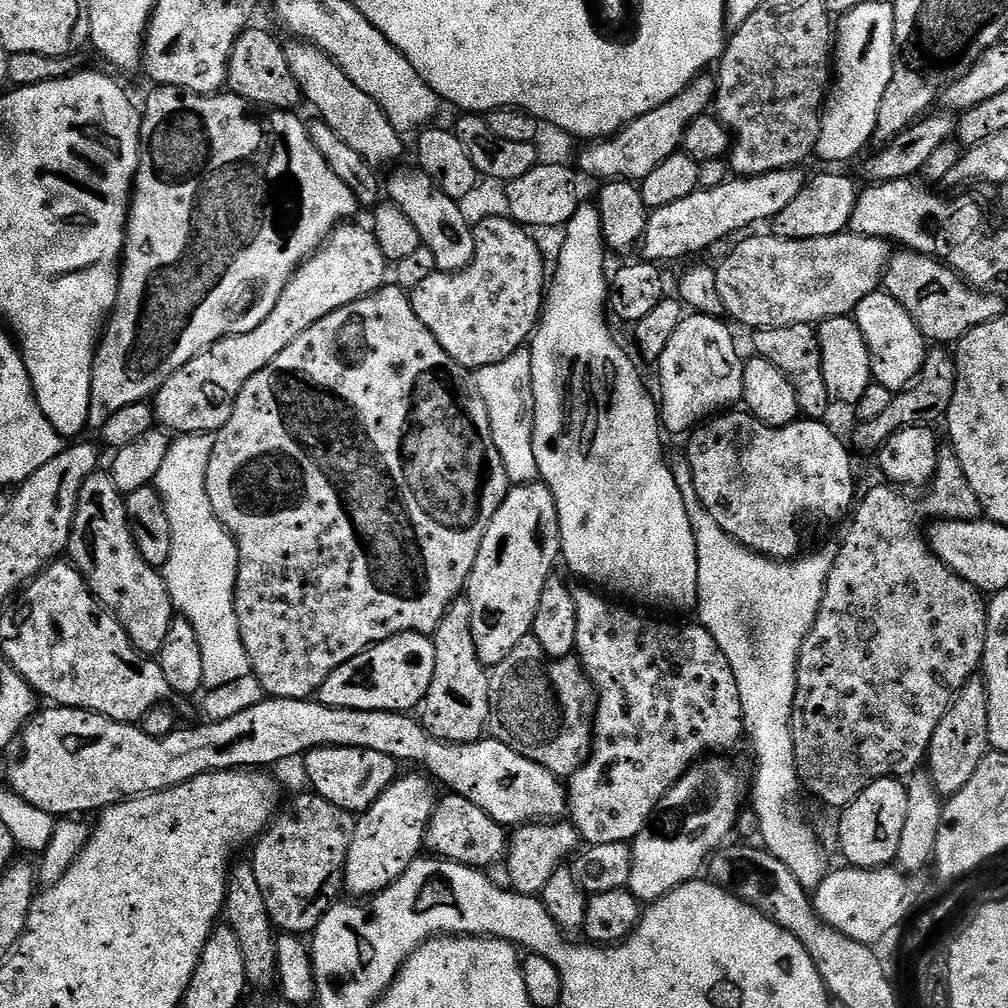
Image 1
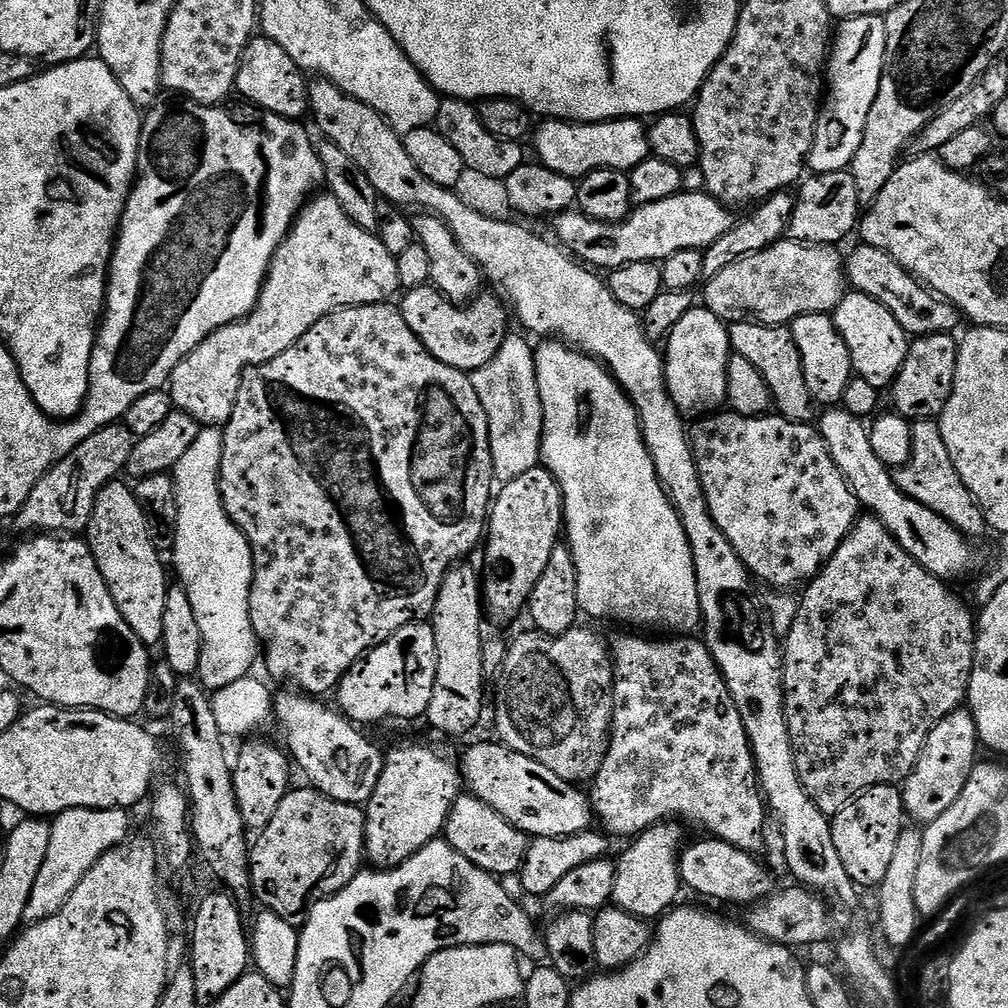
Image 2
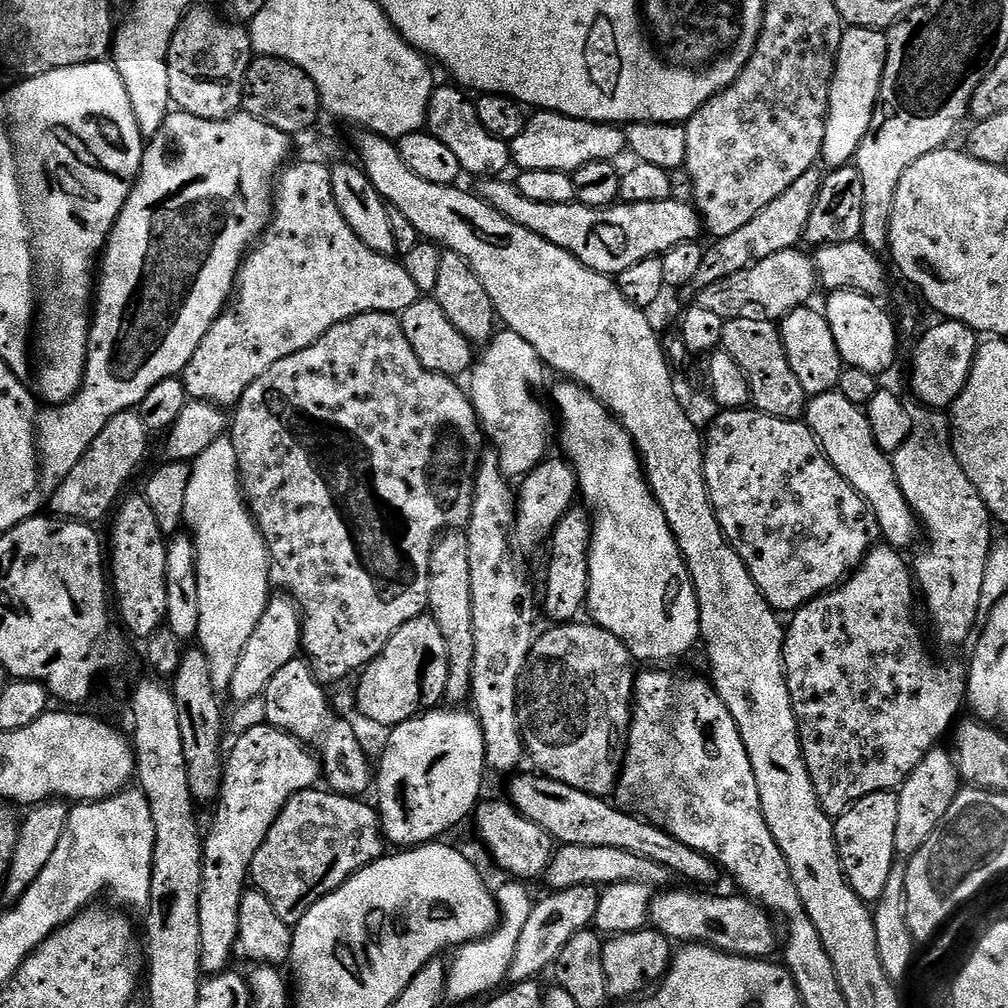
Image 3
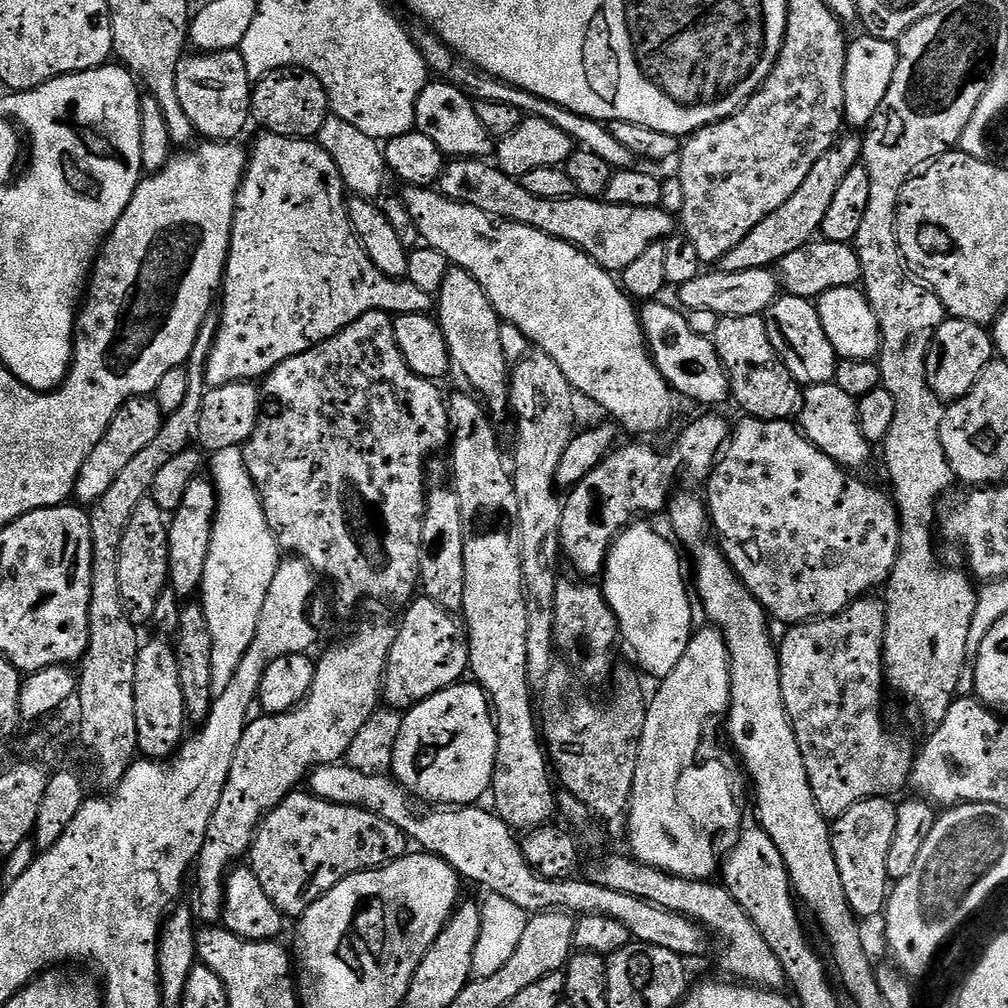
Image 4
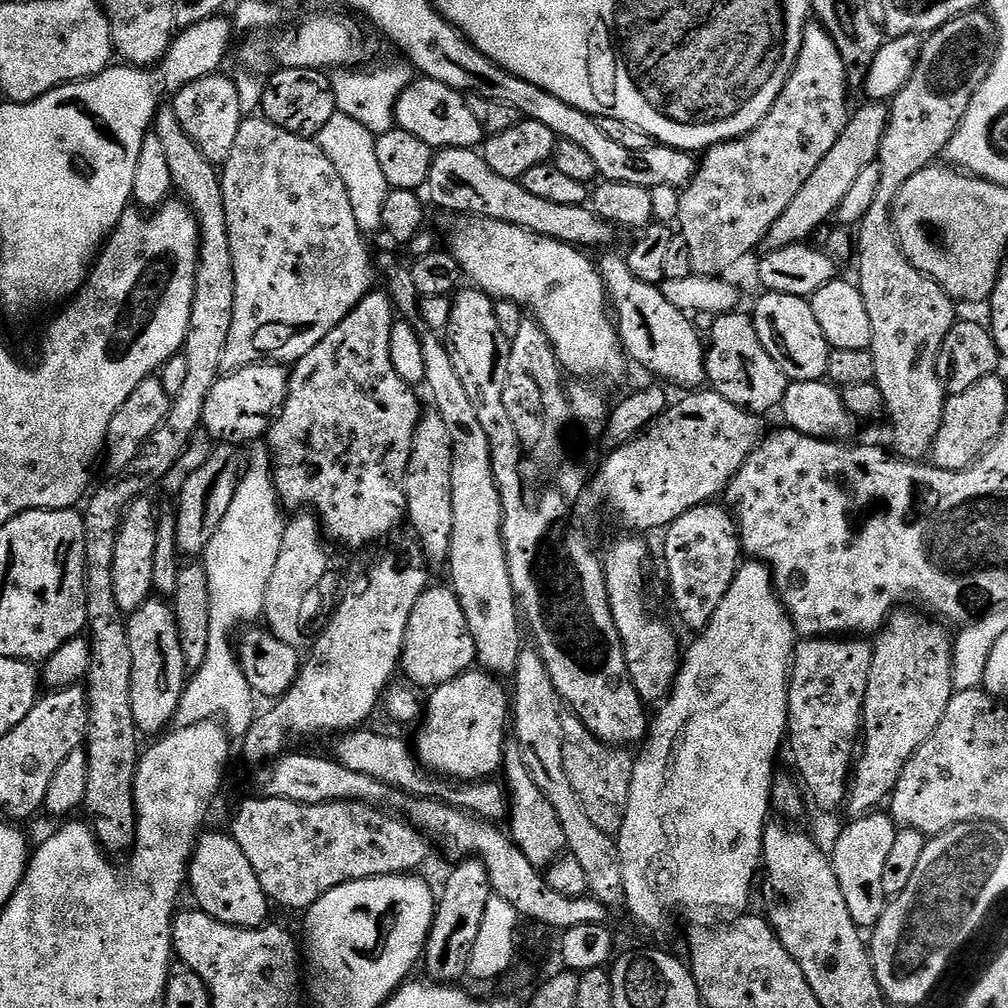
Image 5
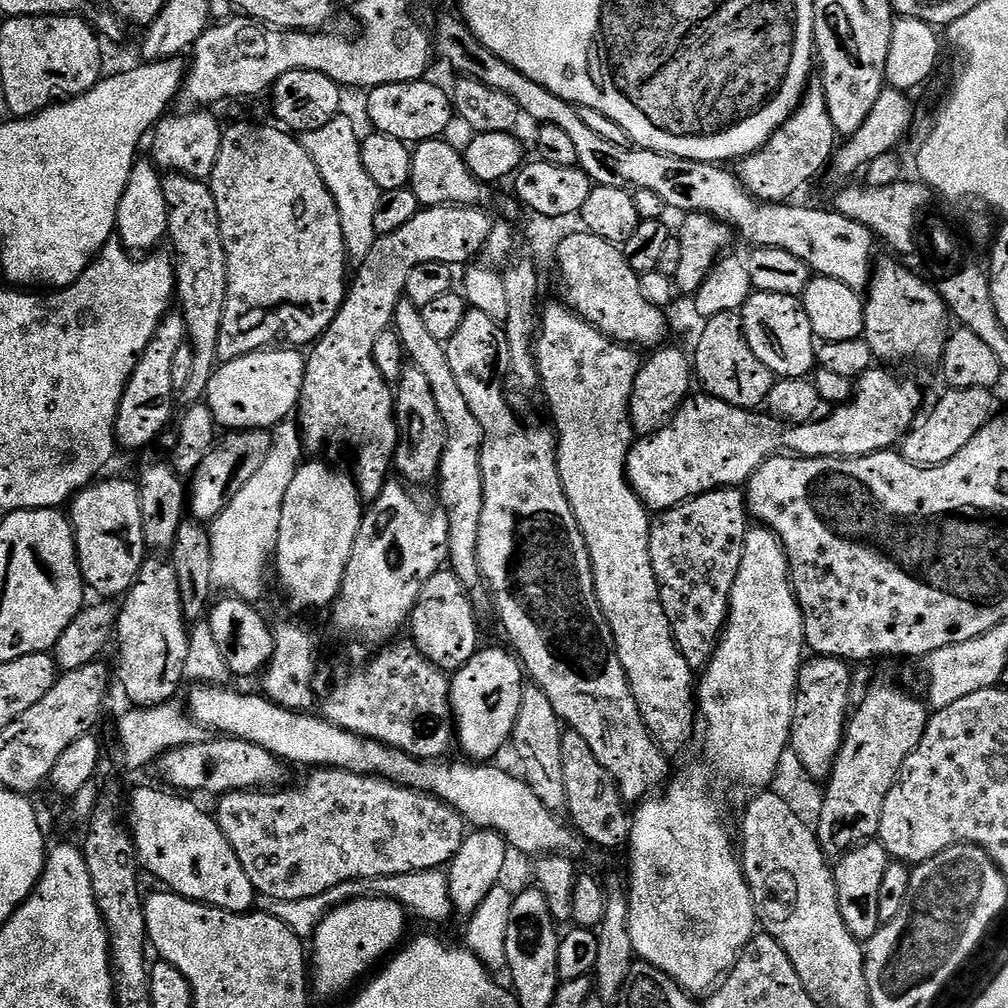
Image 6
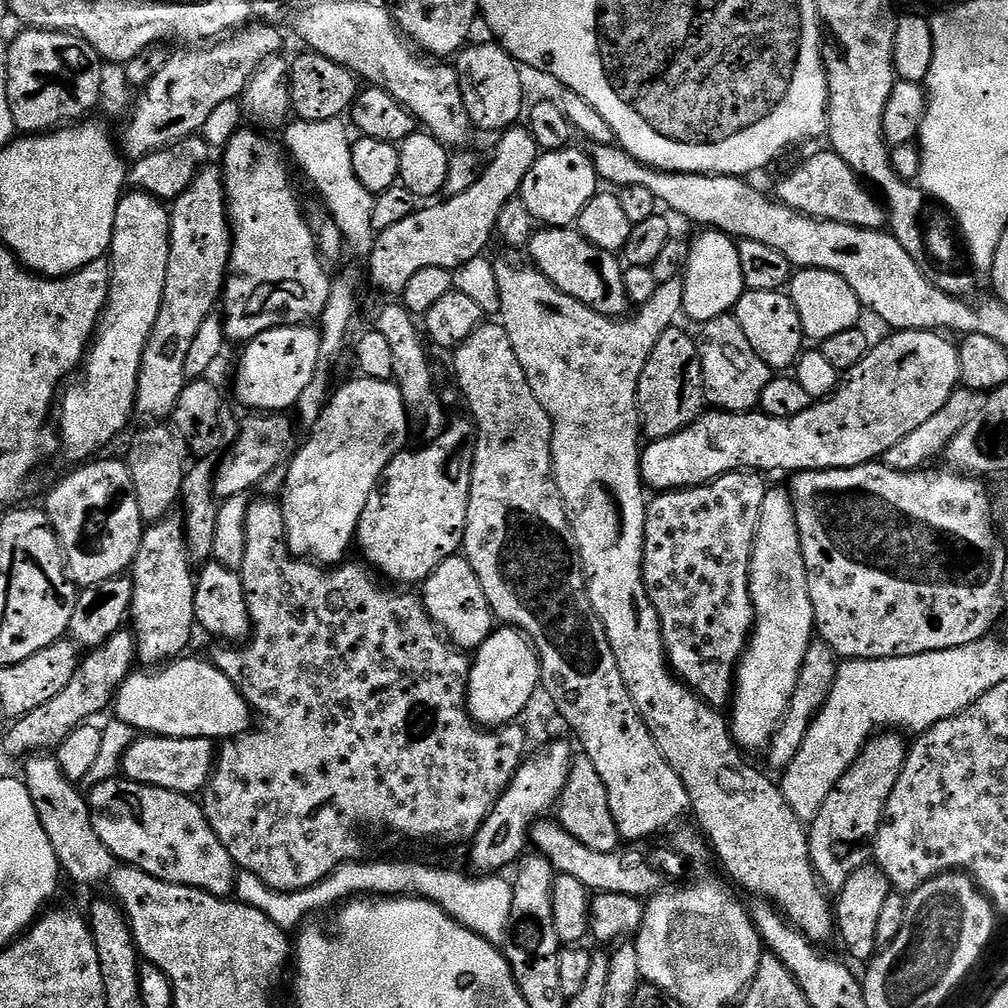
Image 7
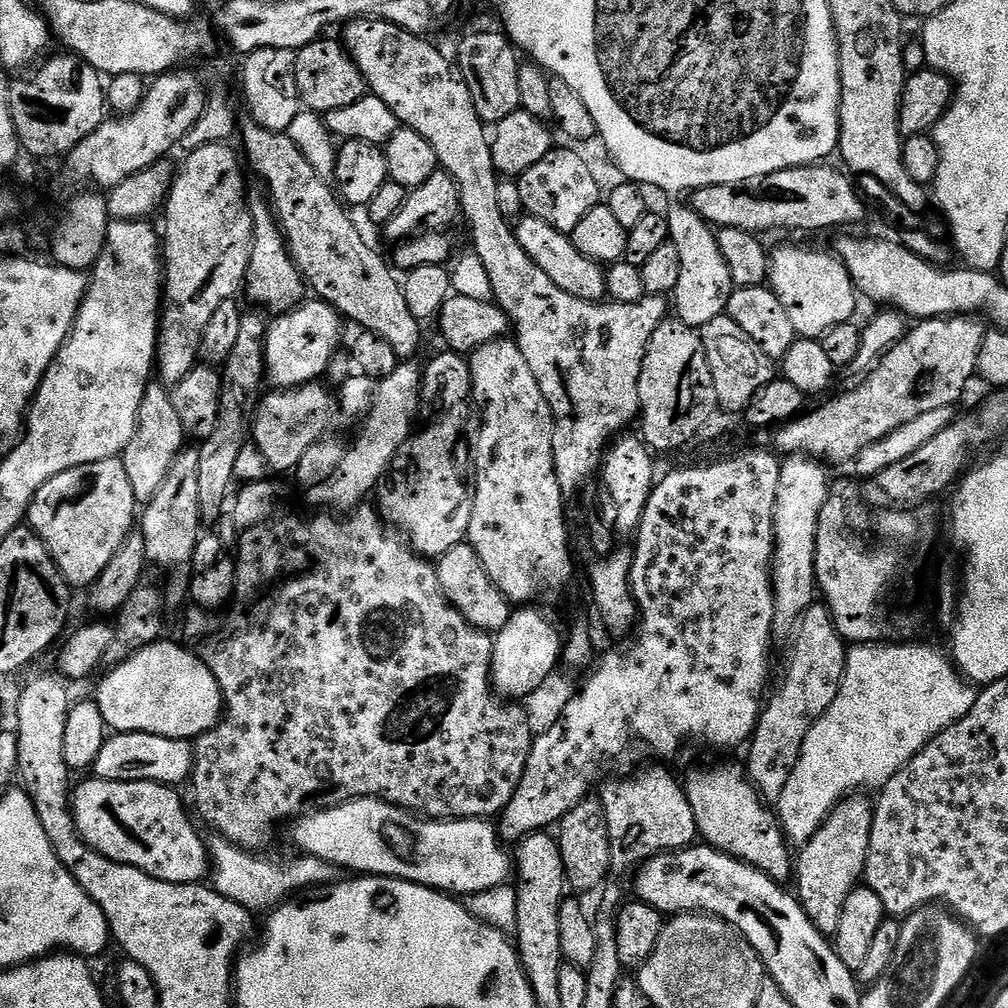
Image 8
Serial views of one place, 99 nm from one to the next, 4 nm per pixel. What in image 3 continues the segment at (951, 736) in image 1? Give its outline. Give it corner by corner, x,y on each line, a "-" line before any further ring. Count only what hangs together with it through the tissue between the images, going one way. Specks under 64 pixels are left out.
944,746
930,749
898,789
898,826
894,829
897,857
910,858
922,850
926,838
930,838
930,834
938,830
938,822
946,818
946,810
950,810
961,787
962,777
956,768
955,755

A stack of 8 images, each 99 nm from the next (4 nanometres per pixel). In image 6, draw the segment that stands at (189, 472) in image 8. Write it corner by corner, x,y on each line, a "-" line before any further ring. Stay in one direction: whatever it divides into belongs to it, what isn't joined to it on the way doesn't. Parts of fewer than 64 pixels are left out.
152,558
145,559
139,578
134,582
134,586
128,591
128,595
123,597
122,603
118,608
118,615
116,618
116,635
115,639
120,640
120,676
124,679
124,692
133,700
133,705
136,708
156,708
159,704
169,703
173,699
172,696
180,688
180,683
185,683
186,677
184,671
186,670
186,658
188,657
188,638
190,635
190,625
184,618
182,612
182,594
179,593
178,588
178,574
175,573
174,566
167,559
152,560

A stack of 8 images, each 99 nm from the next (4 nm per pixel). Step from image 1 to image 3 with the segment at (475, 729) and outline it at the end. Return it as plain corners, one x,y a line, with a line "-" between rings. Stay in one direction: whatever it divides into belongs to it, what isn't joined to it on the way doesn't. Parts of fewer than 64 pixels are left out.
448,530
437,540
430,558
427,611
436,619
442,636
446,638
450,670
444,695
452,702
467,701
472,695
474,666
474,606
470,590
470,542
467,531

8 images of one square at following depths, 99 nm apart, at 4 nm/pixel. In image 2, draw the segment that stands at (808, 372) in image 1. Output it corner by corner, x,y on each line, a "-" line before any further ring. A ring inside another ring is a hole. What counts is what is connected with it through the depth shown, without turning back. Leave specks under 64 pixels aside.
741,320
733,323
728,332
731,351
737,356
746,358
746,362
750,362
750,366
754,366
754,370
762,374
772,395
775,411
785,420
792,420
795,424
812,424
818,412
818,405
812,399
809,387
806,386
802,354
798,352
798,342
794,340
791,327
-
812,415
814,415
813,418

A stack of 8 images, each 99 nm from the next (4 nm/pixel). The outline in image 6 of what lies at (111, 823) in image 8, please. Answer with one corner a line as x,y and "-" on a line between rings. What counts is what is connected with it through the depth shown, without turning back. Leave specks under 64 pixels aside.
140,788
132,796
132,801
127,801
126,814
130,823
130,831
132,834
132,840
136,843
136,855
139,863
143,865
145,869
148,868
161,880
165,889
177,892
180,896
185,896
191,900
197,900
203,904
209,904
215,908
221,908
227,912
251,912
257,907
258,893
256,888
250,882
250,874
246,874
246,870
242,866
242,862
238,862
238,854
234,854
234,846
230,846
230,842
226,838
226,834
222,834
222,830
218,826
215,815
203,812
198,805
195,804
195,799
189,798
184,794
177,794
175,791
167,790
163,792
160,788

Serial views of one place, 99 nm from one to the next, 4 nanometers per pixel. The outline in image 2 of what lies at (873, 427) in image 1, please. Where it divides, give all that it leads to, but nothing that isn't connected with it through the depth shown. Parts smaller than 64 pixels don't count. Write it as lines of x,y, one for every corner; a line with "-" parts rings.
939,332
929,336
917,336
909,343
904,369
896,375
890,389
895,415
904,416
909,422
931,420
940,411
952,393
954,370
958,366
958,340
955,335

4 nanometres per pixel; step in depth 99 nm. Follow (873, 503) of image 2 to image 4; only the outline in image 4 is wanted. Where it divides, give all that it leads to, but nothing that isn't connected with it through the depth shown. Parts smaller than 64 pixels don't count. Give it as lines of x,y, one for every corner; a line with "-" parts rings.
813,384
805,387
800,404
799,427
808,441
823,450
831,460
848,470
860,470
872,456
873,445
860,429
860,409
857,397
846,394
842,386
831,384

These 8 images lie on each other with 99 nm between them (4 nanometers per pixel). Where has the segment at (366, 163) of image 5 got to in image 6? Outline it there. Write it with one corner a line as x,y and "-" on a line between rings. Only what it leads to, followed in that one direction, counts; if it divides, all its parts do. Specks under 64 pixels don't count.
341,114
318,130
303,133
300,140
307,153
314,158
315,165
338,206
349,261
355,265
365,260
378,238
374,230
374,217
382,194
362,163
361,139
351,118
347,114

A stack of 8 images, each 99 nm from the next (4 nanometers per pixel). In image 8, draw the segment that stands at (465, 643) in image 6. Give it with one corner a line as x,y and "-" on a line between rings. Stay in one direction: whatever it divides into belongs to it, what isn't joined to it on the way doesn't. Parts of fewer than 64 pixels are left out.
465,542
446,550
446,554
435,561
435,565
440,589
446,599
464,615
466,622
489,634
498,633
502,626
506,626
506,622
512,617
513,605
504,597
502,590
494,586
490,574
486,574
486,566
482,566
471,544

